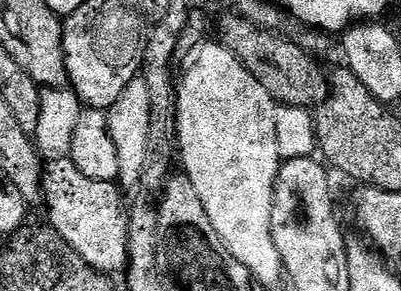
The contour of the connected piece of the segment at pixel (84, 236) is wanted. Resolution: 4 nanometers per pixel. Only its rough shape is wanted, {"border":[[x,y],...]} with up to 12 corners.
{"border":[[68,157],[43,168],[54,227],[97,271],[122,273],[127,200]]}

